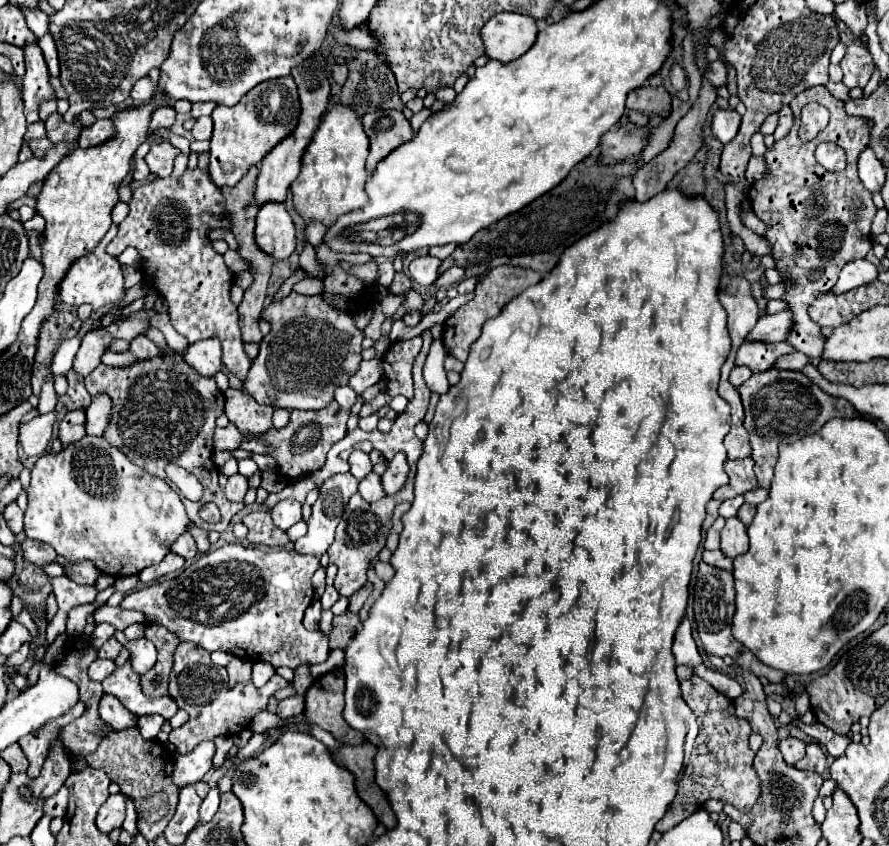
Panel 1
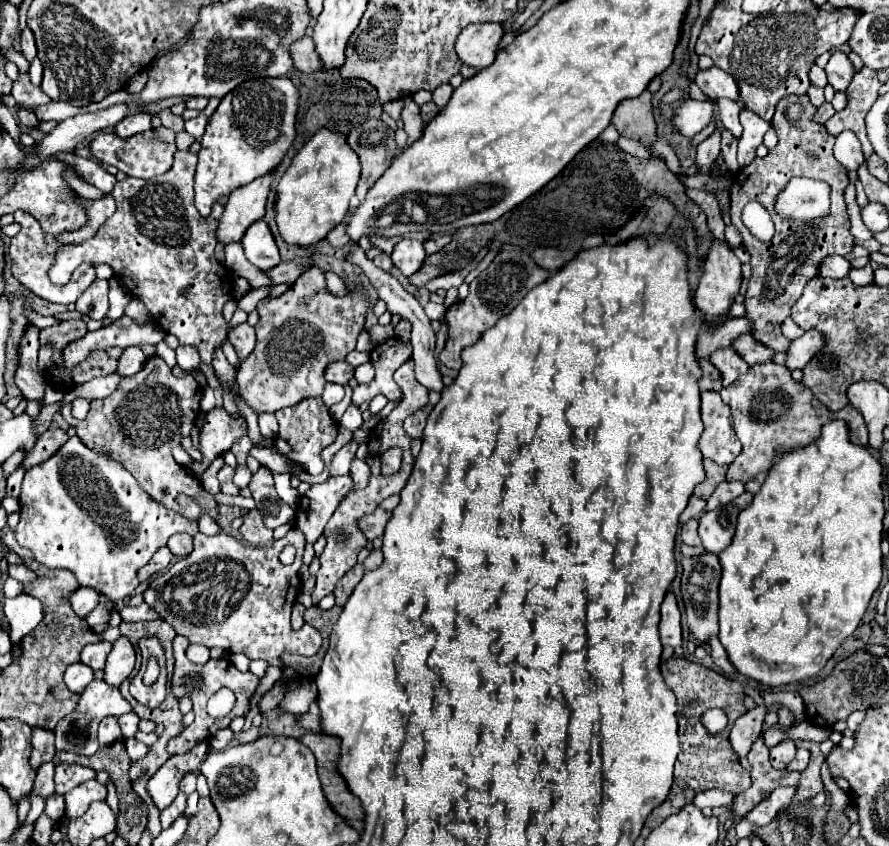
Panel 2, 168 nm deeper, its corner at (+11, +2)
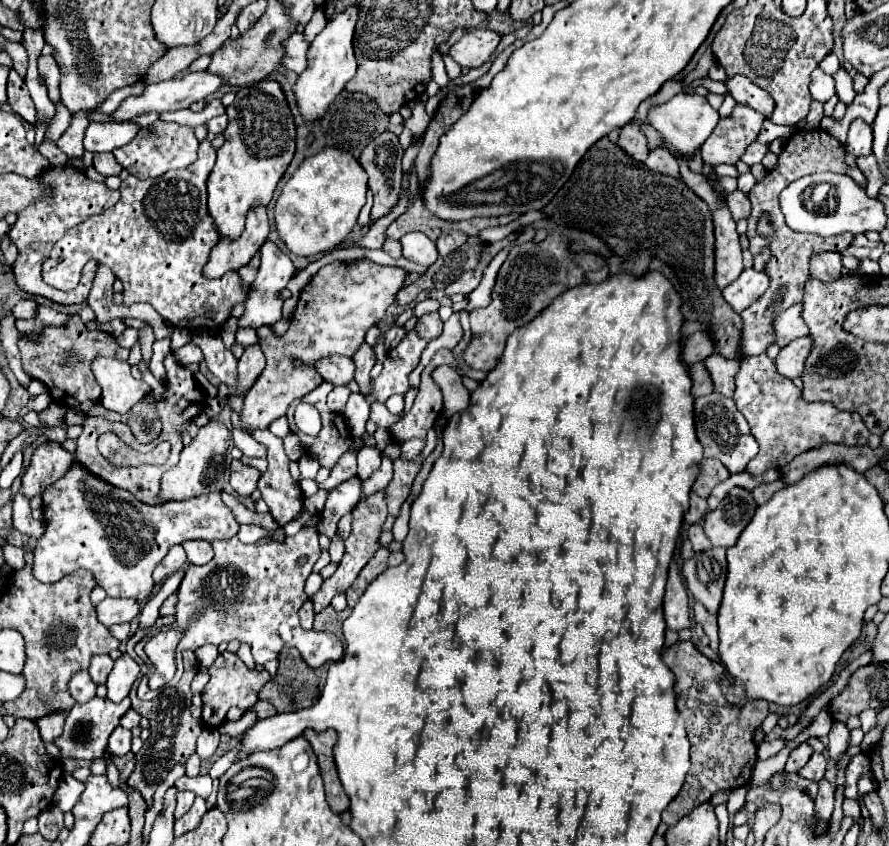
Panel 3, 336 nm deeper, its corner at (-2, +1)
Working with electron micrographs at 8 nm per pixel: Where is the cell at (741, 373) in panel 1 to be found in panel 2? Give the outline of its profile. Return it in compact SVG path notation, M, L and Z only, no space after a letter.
M700 358L700 368L702 368L702 378L700 378L700 390L714 390L720 392L722 390L722 380L718 370L710 364L708 358Z

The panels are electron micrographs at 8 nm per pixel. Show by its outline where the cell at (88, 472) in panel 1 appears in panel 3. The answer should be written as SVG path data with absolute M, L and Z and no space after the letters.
M73 463L69 471L55 481L49 489L43 491L43 523L45 533L41 539L37 539L37 545L33 549L35 561L33 561L33 575L43 583L55 583L61 577L77 571L87 569L93 573L99 587L107 591L109 597L133 597L137 601L143 601L153 591L153 569L161 563L161 559L167 555L171 545L183 543L187 539L231 539L239 523L235 521L231 509L223 503L221 491L215 491L211 495L199 495L187 501L171 501L165 505L145 505L139 499L133 497L127 489L115 487L101 477L93 475L89 469L81 467L81 463Z

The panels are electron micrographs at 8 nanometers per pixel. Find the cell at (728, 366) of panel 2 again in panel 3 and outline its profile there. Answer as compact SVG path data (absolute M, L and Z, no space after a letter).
M711 355L703 361L705 367L709 367L709 373L713 375L713 381L717 385L717 393L731 397L735 391L735 375L739 373L741 363L737 359L727 359L723 355Z

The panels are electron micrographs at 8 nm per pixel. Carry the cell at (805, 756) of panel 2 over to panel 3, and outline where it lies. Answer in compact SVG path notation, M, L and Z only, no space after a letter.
M813 753L809 763L799 771L801 777L805 779L811 779L811 781L821 781L823 775L825 775L825 765L827 765L827 759L823 753Z

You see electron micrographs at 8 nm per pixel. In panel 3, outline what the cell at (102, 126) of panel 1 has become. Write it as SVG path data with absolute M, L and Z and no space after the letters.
M155 121L151 127L141 129L131 143L113 149L113 155L123 165L123 169L127 169L131 175L139 179L149 179L149 177L159 177L167 171L183 169L191 165L197 159L197 147L199 147L199 141L191 127Z

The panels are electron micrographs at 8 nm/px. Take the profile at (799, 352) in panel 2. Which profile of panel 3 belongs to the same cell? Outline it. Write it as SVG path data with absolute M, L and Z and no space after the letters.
M801 337L801 339L795 339L793 343L789 343L787 347L781 349L779 357L775 359L775 365L777 365L777 371L789 379L795 379L795 377L801 377L803 373L803 367L805 367L805 361L809 357L813 349L813 339L811 337Z

